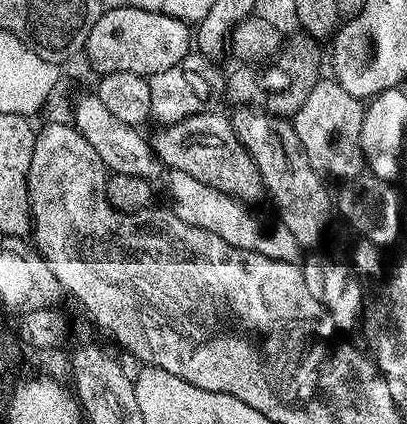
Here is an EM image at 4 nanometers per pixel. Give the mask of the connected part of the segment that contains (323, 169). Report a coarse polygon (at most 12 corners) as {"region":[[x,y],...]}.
{"region":[[319,79],[292,124],[323,178],[363,172],[363,102]]}

